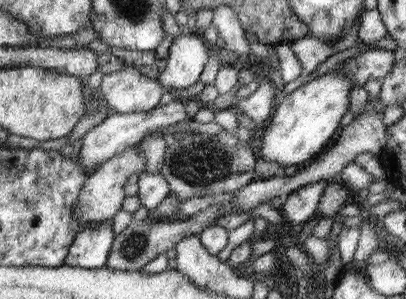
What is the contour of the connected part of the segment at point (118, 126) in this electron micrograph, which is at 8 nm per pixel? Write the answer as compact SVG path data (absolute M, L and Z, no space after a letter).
M177 99L167 105L154 107L154 109L146 111L146 113L108 113L108 117L93 129L87 131L82 137L82 145L78 155L80 157L80 166L86 172L89 172L102 163L124 153L129 147L136 146L142 138L153 134L154 131L174 125L183 119L190 119L186 109L185 103L181 99Z

